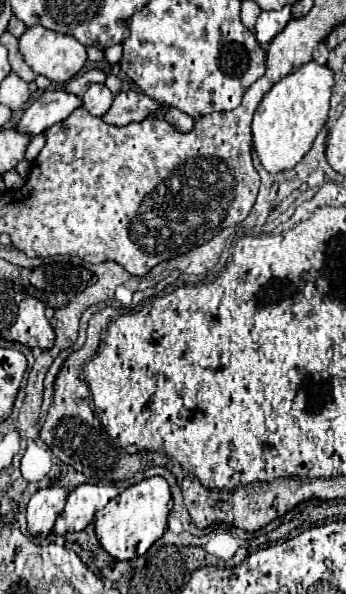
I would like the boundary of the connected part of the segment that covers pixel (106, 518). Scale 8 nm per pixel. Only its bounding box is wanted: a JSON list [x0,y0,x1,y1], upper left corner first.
[95,477,171,561]

